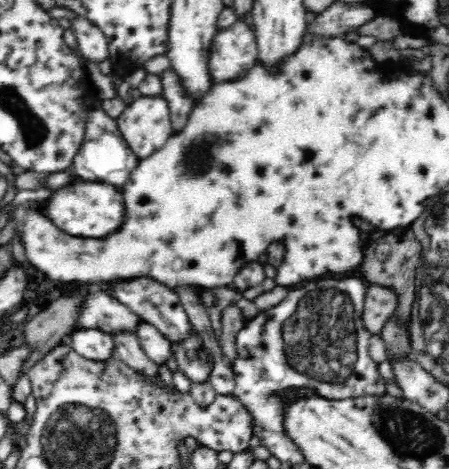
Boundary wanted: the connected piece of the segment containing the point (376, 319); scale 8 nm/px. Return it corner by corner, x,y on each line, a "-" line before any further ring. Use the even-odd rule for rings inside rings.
369,284
362,318
371,333
379,334
383,326
397,313
397,309
397,292
391,288

